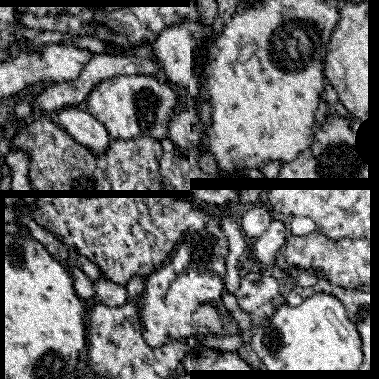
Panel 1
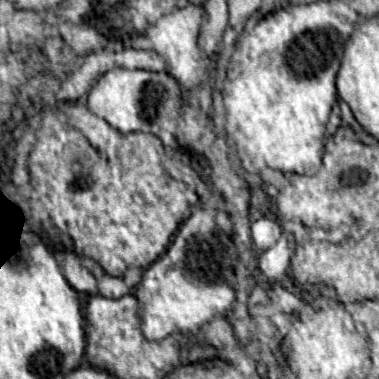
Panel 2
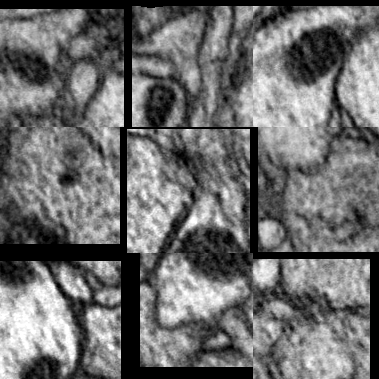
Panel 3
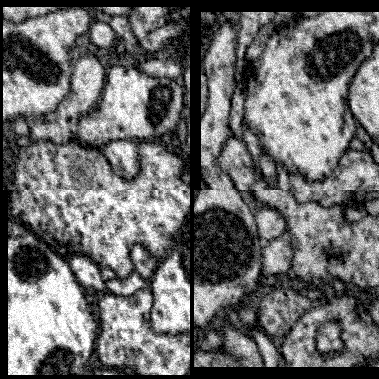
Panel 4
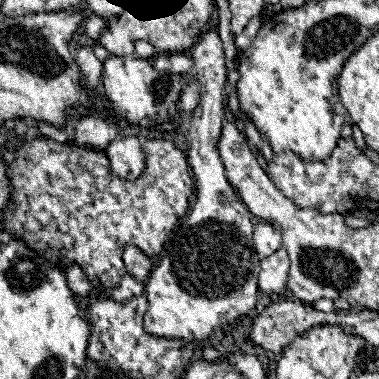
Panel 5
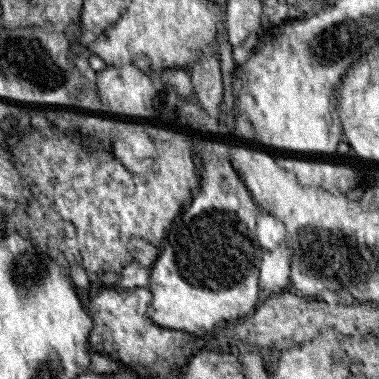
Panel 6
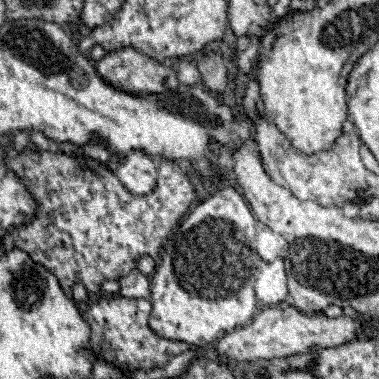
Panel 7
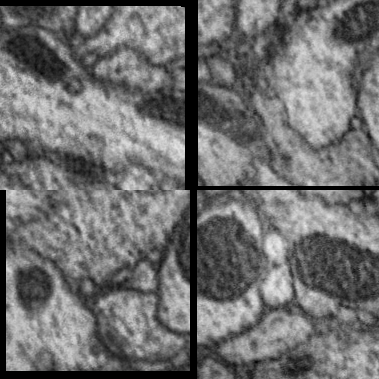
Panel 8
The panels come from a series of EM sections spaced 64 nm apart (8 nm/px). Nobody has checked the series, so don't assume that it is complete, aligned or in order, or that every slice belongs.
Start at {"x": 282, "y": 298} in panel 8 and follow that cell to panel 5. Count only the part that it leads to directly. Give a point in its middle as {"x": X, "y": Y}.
{"x": 274, "y": 277}

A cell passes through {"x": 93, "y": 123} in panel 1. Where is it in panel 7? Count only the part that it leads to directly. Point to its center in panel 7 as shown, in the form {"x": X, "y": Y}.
{"x": 137, "y": 172}

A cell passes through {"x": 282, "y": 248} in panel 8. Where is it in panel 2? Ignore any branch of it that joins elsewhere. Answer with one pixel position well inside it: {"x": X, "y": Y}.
{"x": 265, "y": 233}

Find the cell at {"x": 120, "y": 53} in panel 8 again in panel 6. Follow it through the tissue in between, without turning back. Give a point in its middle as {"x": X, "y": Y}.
{"x": 127, "y": 91}

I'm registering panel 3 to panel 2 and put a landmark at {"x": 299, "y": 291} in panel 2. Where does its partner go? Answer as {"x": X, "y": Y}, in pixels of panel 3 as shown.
{"x": 290, "y": 297}

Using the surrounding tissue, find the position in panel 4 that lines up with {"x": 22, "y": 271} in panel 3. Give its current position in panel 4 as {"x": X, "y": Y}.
{"x": 36, "y": 259}

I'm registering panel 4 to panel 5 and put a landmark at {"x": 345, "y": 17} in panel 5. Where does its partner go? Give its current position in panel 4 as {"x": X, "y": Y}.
{"x": 356, "y": 29}

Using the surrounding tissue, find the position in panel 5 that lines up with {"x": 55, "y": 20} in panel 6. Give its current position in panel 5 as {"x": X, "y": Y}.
{"x": 57, "y": 10}

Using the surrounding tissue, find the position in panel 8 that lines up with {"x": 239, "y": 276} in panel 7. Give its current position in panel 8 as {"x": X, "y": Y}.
{"x": 246, "y": 276}

